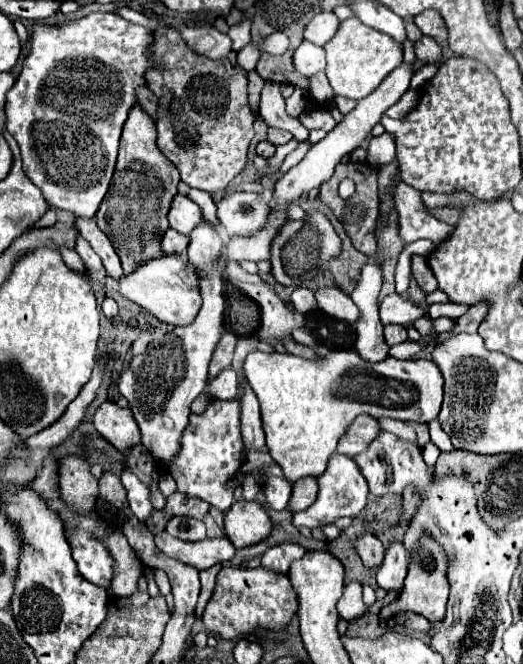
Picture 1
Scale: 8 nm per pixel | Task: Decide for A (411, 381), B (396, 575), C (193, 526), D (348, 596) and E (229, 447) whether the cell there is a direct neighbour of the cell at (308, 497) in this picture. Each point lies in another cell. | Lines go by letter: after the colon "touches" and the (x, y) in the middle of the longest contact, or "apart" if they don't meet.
A: touches (304, 477)
B: apart
C: apart
D: apart
E: apart

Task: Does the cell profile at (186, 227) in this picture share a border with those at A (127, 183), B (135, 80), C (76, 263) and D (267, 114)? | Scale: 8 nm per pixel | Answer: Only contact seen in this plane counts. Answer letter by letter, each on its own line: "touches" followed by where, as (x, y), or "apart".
A: touches (168, 210)
B: apart
C: apart
D: apart

